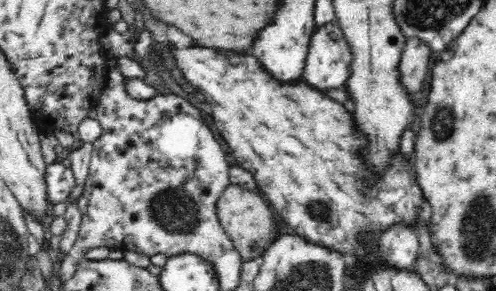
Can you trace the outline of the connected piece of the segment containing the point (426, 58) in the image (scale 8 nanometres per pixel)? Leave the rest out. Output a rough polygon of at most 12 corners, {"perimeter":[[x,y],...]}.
{"perimeter":[[418,37],[406,38],[399,82],[417,93],[431,71],[432,52]]}

